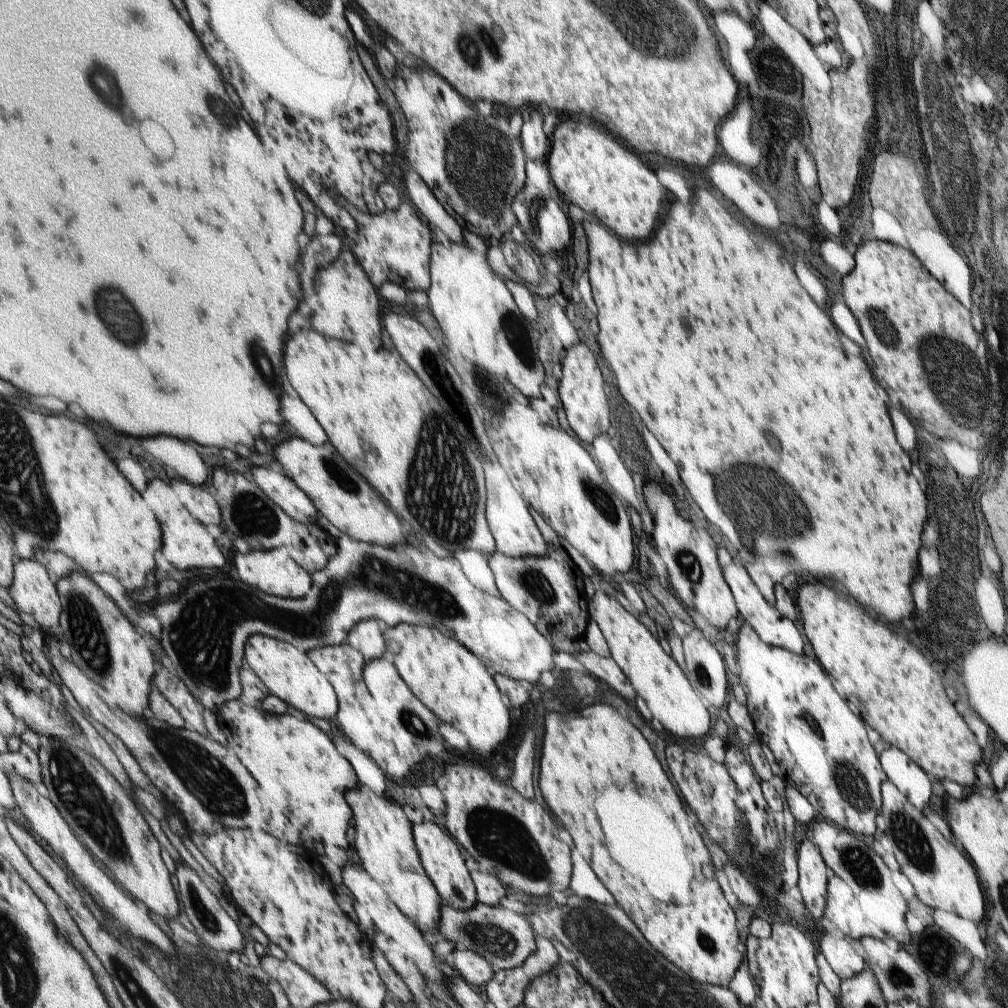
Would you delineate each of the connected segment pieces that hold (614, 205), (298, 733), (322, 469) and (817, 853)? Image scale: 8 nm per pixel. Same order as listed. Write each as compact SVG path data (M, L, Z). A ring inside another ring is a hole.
M578 120L562 122L554 132L546 163L559 198L562 192L562 199L570 198L570 202L582 206L584 212L596 216L604 226L610 226L622 240L650 238L668 190L632 150L614 140L608 132L598 132L594 124Z
M241 700L227 702L216 715L228 738L230 750L244 761L268 792L274 792L280 802L286 802L292 808L290 818L294 824L306 824L302 834L306 844L310 845L308 848L311 854L314 852L314 840L346 850L350 848L348 828L355 819L355 812L349 803L348 791L358 786L358 773L353 762L342 754L327 732L300 716L293 716L288 712L283 715L266 712L260 704L256 708L250 708Z
M286 435L274 453L286 467L287 475L314 500L321 514L346 535L385 547L404 544L406 538L398 516L386 506L380 494L370 488L364 475L356 472L347 458L334 448L332 442L318 446L309 440Z
M806 838L798 846L798 866L801 890L809 915L820 920L825 914L827 903L828 865L822 858L821 850Z

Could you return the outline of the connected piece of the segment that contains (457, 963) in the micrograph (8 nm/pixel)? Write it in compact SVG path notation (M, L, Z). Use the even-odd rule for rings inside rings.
M454 950L452 958L454 958L453 967L472 987L482 986L494 976L491 964L471 950Z

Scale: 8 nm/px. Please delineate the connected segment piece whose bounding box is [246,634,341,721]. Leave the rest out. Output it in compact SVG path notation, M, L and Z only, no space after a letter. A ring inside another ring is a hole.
M257 634L248 641L246 662L260 675L260 678L264 679L272 694L288 705L310 716L328 721L338 716L341 709L338 691L329 676L320 670L307 652L302 652L293 644L276 637Z

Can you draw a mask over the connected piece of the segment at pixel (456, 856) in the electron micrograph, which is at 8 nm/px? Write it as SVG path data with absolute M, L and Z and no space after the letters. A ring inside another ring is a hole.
M428 816L421 824L414 825L414 842L424 870L444 904L454 906L454 908L457 906L472 908L476 904L476 888L474 888L474 882L472 882L470 872L466 868L466 862L464 862L456 842L452 840L452 836L444 828L440 828L438 824L434 824L433 819Z

